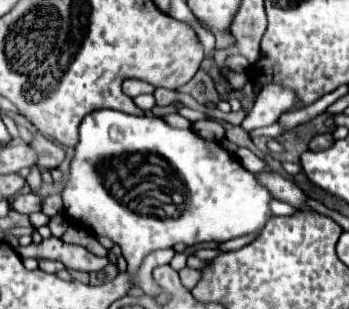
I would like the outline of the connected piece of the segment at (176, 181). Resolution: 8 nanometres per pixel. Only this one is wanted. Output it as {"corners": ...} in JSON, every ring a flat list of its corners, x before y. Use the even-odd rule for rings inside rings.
{"corners":[[95,110,83,118,71,174,63,190,65,216,73,224,109,236,119,244,131,276,137,274,141,260,153,250,173,248,177,242,193,246,261,232,269,220,269,202,271,194,217,142,203,140,191,128,171,128,157,116,131,116,115,110]]}

